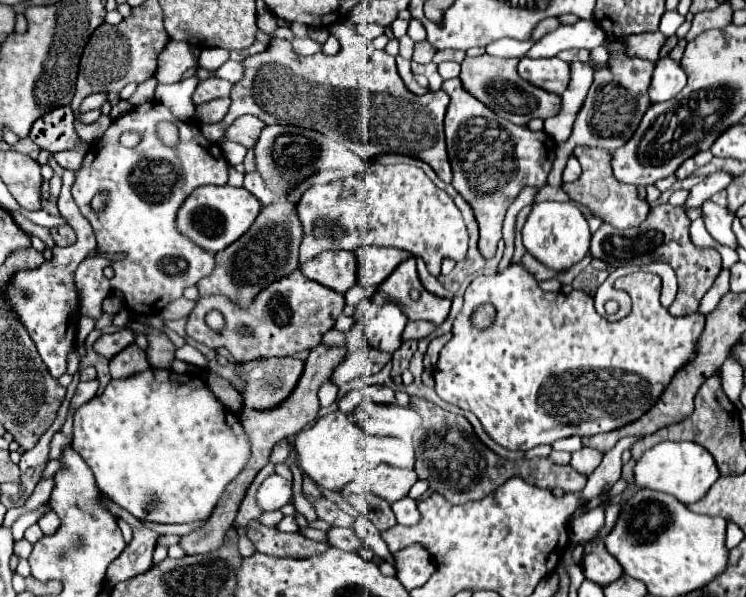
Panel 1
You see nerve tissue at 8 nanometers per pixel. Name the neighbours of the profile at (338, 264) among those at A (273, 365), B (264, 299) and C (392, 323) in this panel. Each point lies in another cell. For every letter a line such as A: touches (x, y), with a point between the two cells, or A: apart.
A: apart
B: touches (318, 282)
C: apart

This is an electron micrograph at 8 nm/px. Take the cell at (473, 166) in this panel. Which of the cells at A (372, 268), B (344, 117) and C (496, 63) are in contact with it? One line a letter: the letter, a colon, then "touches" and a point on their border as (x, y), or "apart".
A: apart
B: touches (444, 133)
C: touches (487, 106)

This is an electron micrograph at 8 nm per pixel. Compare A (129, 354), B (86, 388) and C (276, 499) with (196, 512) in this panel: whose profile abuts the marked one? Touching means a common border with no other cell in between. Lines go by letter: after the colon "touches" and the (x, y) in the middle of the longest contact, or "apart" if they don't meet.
A: touches (132, 376)
B: touches (87, 401)
C: apart

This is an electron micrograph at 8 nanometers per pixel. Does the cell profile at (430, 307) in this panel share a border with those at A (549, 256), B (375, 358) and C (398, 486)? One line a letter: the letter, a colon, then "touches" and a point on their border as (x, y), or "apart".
A: apart
B: apart
C: apart

